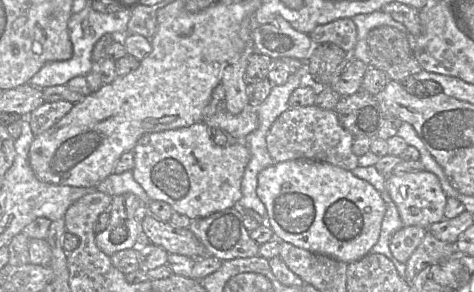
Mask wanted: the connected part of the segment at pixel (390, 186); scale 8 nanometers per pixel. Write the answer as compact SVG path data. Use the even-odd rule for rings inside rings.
M421 170L391 174L386 177L385 185L404 226L416 225L427 229L433 223L445 219L444 209L448 197L441 187L439 178L432 172Z

